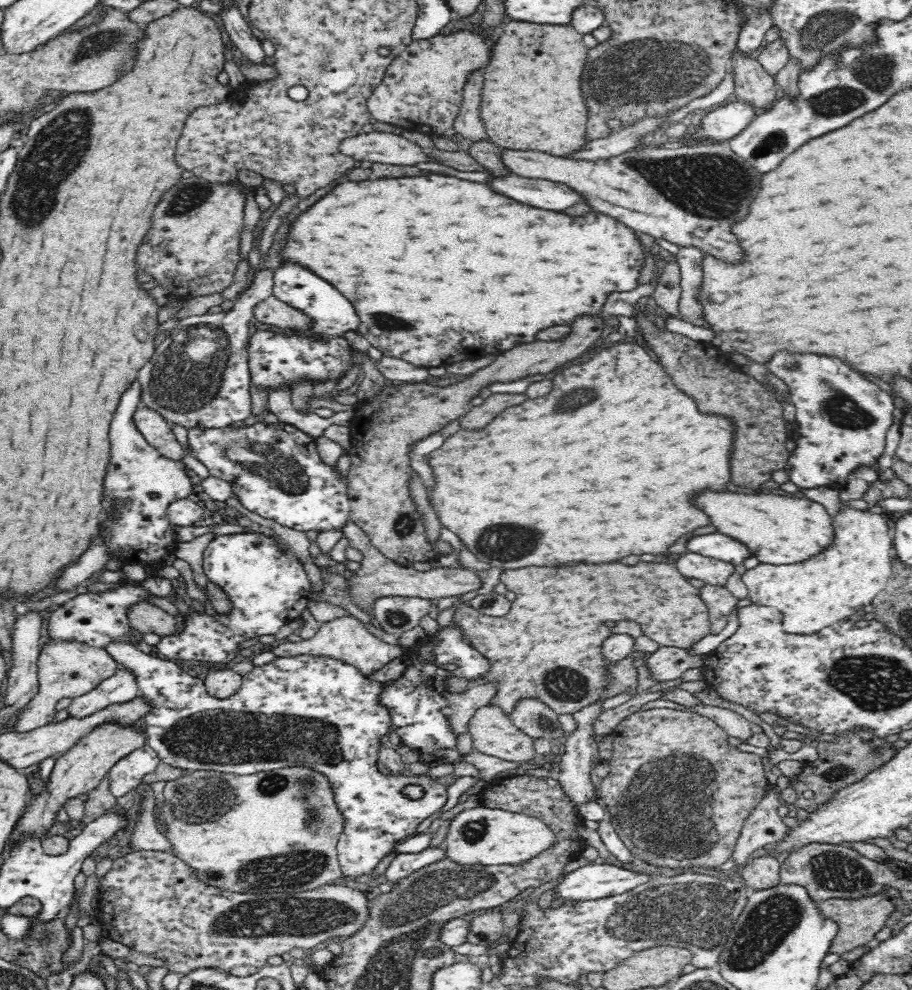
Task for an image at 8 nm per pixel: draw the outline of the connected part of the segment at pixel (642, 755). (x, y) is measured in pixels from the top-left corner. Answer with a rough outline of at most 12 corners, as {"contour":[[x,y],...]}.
{"contour":[[692,711],[615,726],[599,802],[635,858],[718,868],[761,756]]}

